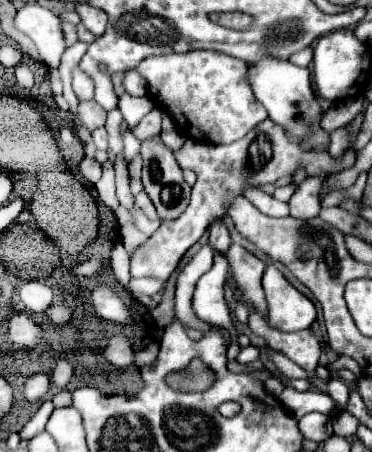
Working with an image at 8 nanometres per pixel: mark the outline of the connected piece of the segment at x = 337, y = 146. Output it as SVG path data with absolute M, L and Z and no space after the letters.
M346 127L336 129L336 131L330 135L330 149L328 149L330 157L334 157L334 159L342 157L344 151L346 151L346 145L348 145L348 131L346 131Z

